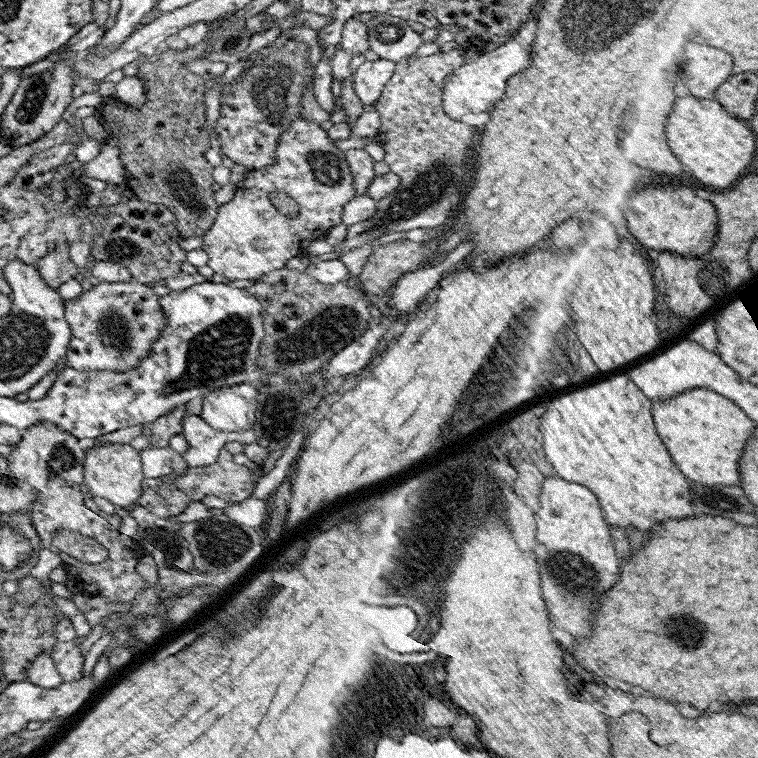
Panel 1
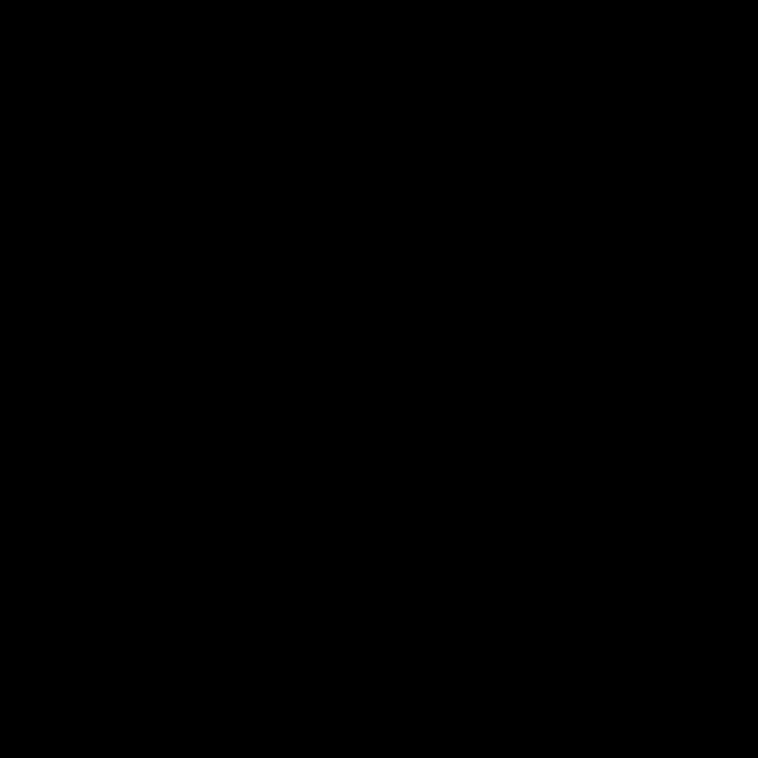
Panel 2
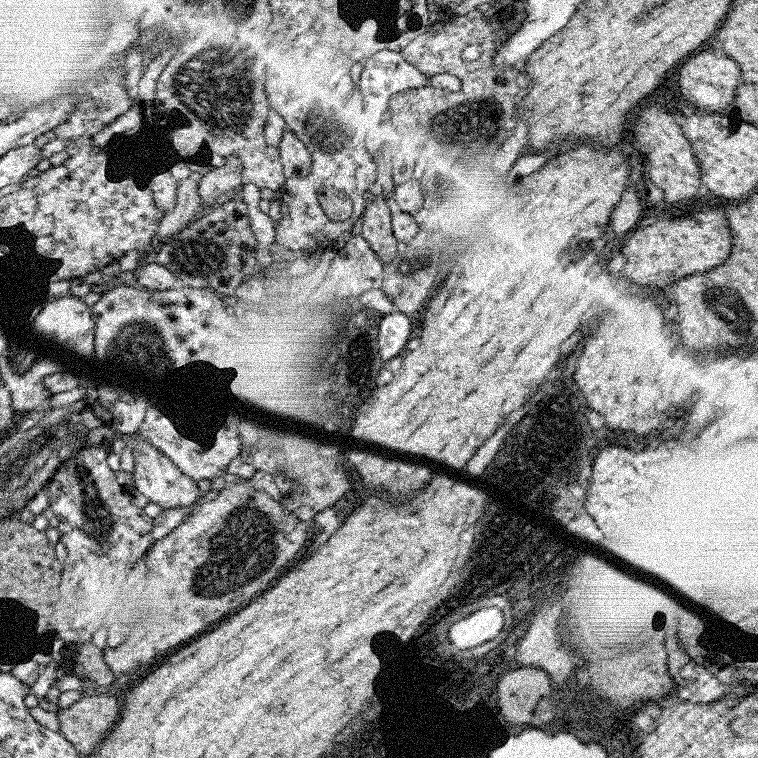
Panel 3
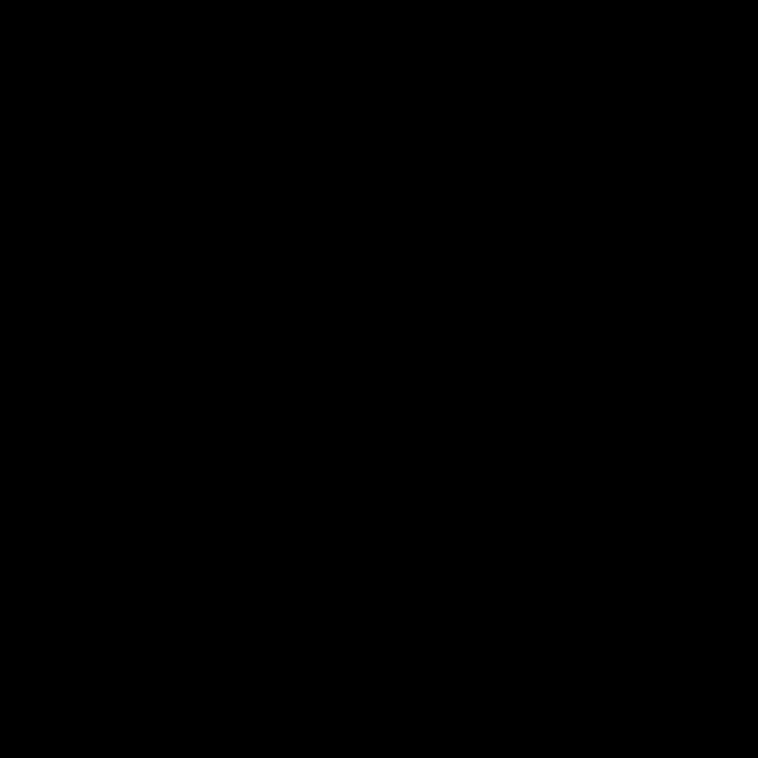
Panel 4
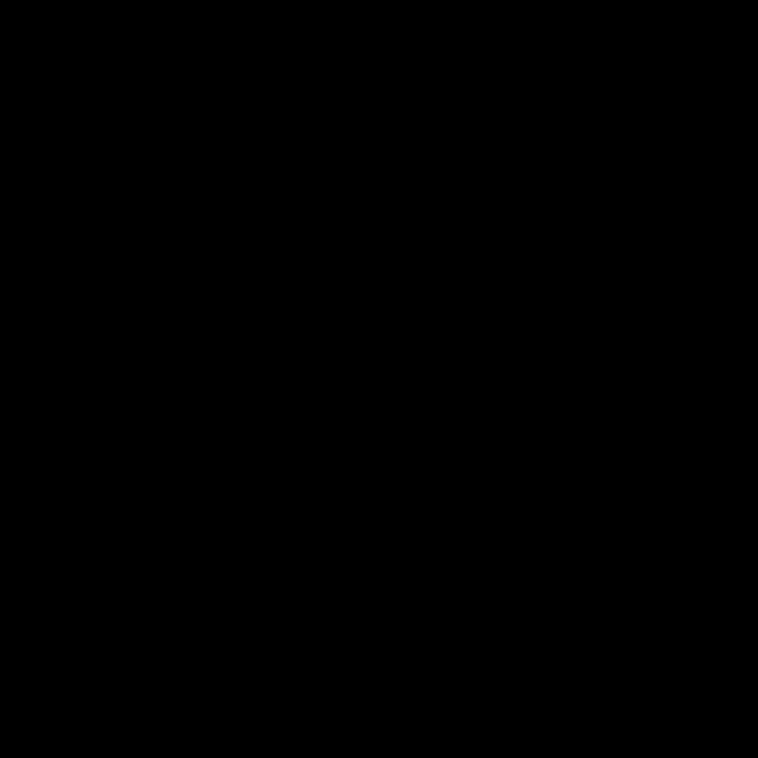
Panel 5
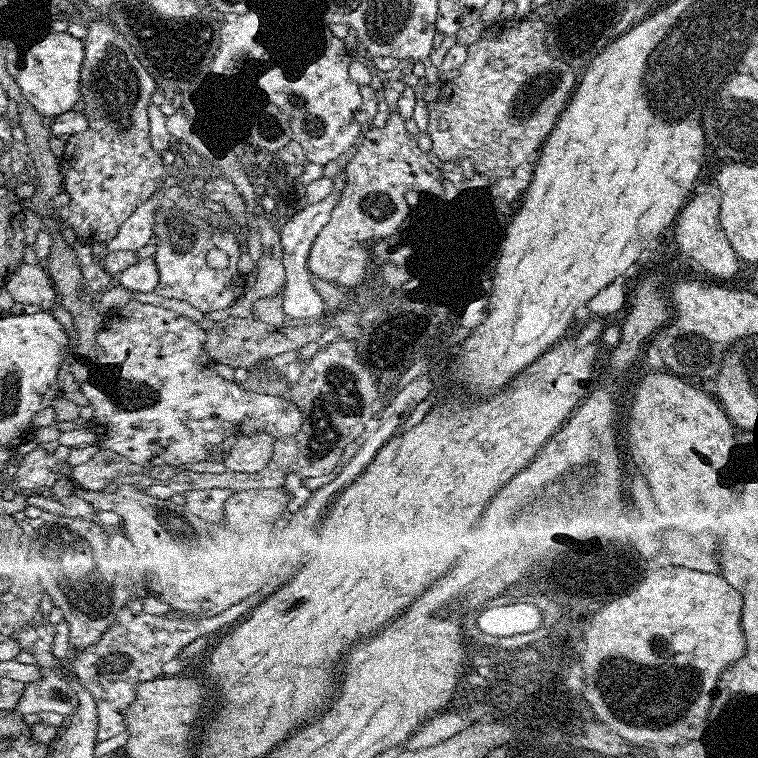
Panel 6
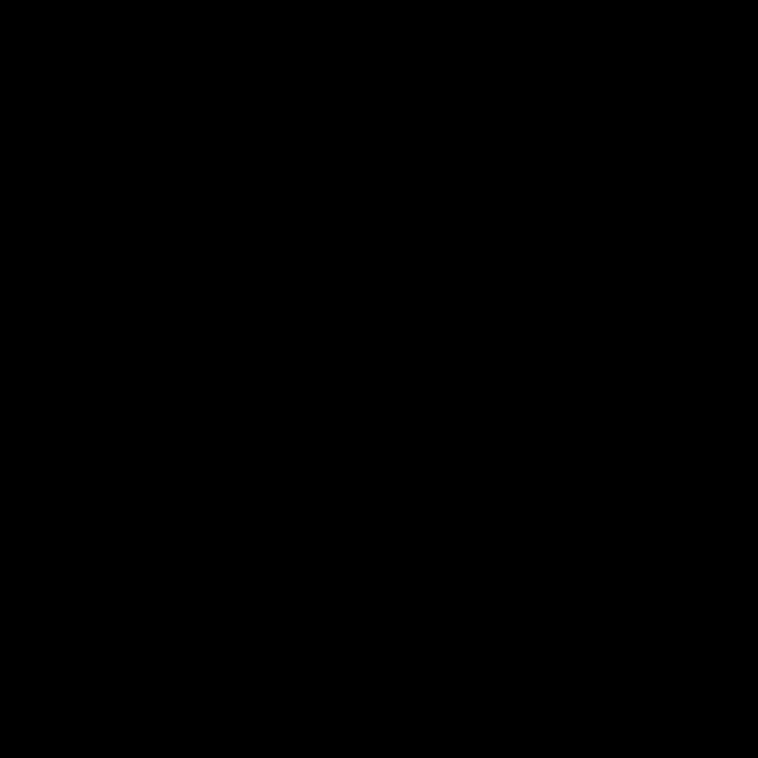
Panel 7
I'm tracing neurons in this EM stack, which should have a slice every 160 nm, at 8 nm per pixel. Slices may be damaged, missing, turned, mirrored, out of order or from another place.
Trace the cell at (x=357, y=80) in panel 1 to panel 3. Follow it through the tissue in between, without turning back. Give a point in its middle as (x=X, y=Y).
(x=386, y=72)

